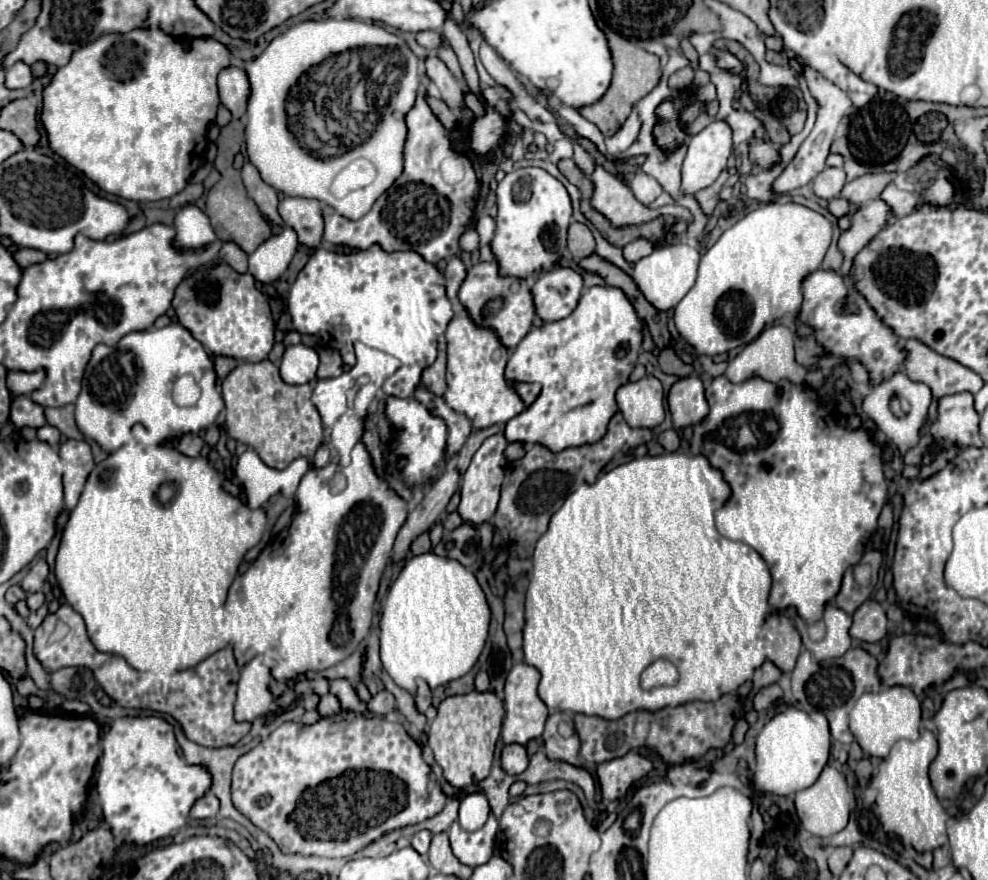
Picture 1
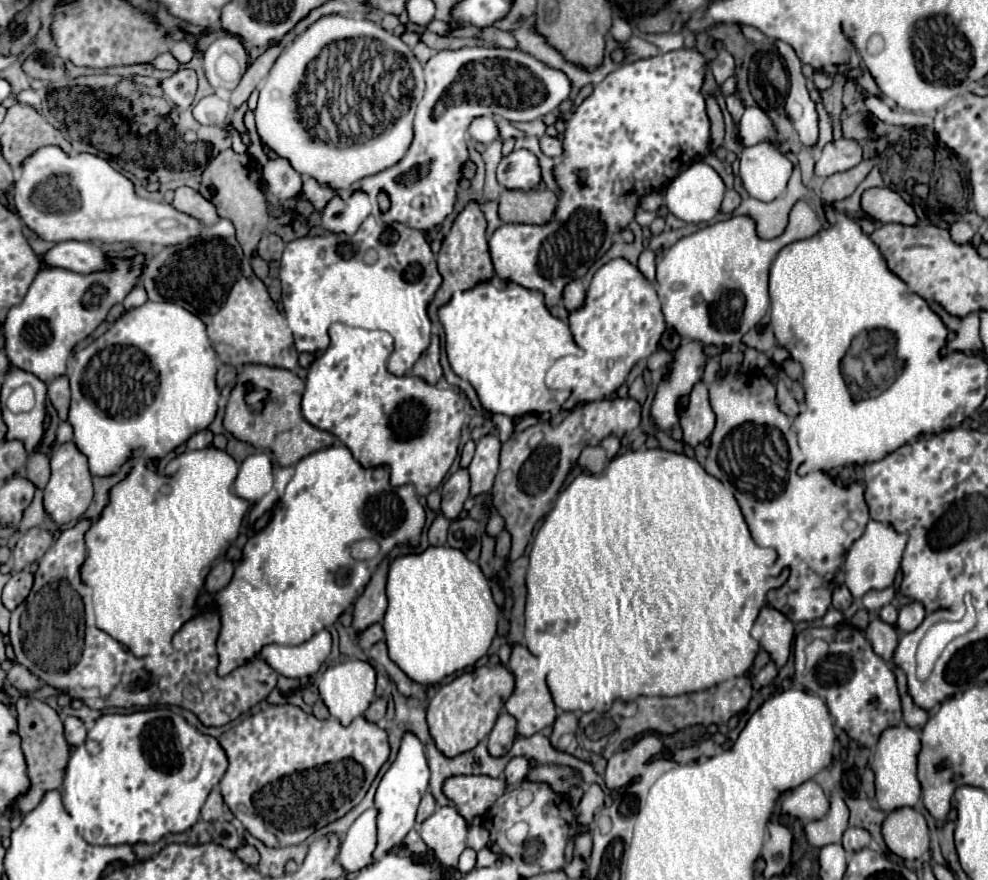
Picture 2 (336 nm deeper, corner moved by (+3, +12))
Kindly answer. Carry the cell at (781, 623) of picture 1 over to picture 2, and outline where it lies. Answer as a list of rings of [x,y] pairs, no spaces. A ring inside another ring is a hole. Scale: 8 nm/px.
[[[763,607],[757,623],[755,633],[759,645],[771,655],[773,663],[781,669],[791,653],[791,641],[793,641],[793,623],[777,609]]]

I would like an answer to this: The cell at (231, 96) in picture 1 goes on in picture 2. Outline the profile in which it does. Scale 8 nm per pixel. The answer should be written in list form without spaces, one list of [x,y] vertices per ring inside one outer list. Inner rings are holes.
[[[229,33],[217,37],[203,55],[205,77],[215,89],[233,91],[239,85],[239,79],[249,67],[247,51],[241,41]]]

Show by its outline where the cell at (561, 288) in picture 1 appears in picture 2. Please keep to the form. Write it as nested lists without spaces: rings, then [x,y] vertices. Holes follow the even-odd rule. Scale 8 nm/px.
[[[573,279],[571,283],[567,283],[567,287],[563,289],[563,307],[567,311],[575,311],[583,305],[585,299],[585,285],[579,279]]]

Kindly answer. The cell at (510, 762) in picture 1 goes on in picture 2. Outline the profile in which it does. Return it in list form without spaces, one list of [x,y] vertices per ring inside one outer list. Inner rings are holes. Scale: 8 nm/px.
[[[501,711],[495,727],[491,729],[491,733],[487,737],[489,753],[493,757],[507,755],[507,751],[511,749],[515,737],[517,737],[517,721],[507,711]]]

